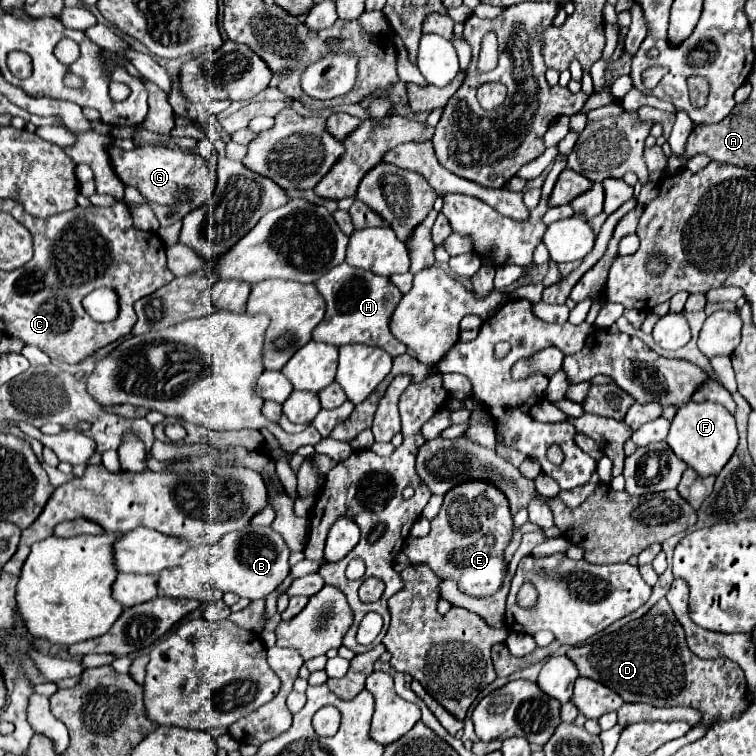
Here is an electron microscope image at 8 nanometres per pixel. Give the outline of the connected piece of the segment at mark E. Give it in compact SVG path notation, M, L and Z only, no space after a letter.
M462 483L446 493L444 505L432 521L430 535L406 539L404 555L412 563L428 565L440 579L456 579L460 589L468 595L494 595L506 575L502 553L512 537L512 513L498 515L498 511L504 509L508 509L508 501L496 487L488 483Z

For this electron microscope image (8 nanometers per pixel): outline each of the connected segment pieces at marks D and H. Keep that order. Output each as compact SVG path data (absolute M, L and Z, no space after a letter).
M660 599L644 617L630 621L626 627L614 631L612 635L604 635L604 637L596 639L596 643L572 647L566 655L576 663L582 677L594 679L594 681L610 687L612 691L620 693L620 697L624 701L630 701L630 703L642 701L642 703L650 703L654 707L670 707L670 705L696 707L704 713L702 723L708 723L716 717L718 717L718 721L732 719L748 707L748 703L744 699L748 689L746 689L746 679L744 679L744 671L740 671L740 665L736 665L730 659L724 659L724 657L712 659L712 661L700 659L694 653L690 657L684 629L676 621L674 611L666 599Z
M342 263L328 271L324 277L316 281L320 295L326 301L326 317L324 321L314 329L314 341L324 341L332 345L346 345L346 343L364 343L364 345L376 345L390 353L392 357L398 357L406 353L404 343L400 343L390 333L390 317L396 305L402 299L402 293L388 277L374 275L372 271L350 267L348 263Z

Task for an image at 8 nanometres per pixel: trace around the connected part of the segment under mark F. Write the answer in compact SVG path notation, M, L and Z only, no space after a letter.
M688 401L676 411L666 443L688 467L692 467L698 475L708 477L708 475L718 475L732 457L738 445L738 431L732 413L724 405L716 405L712 401L704 403Z

